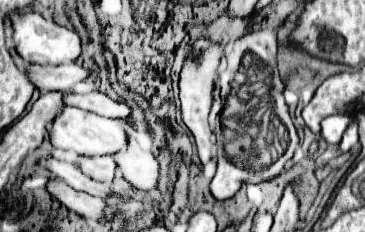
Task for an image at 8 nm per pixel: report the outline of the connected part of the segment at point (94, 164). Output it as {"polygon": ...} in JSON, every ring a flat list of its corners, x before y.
{"polygon":[[99,155,99,157,81,157,77,161,77,167,89,175,95,181,109,183,117,175,117,167,109,155]]}

